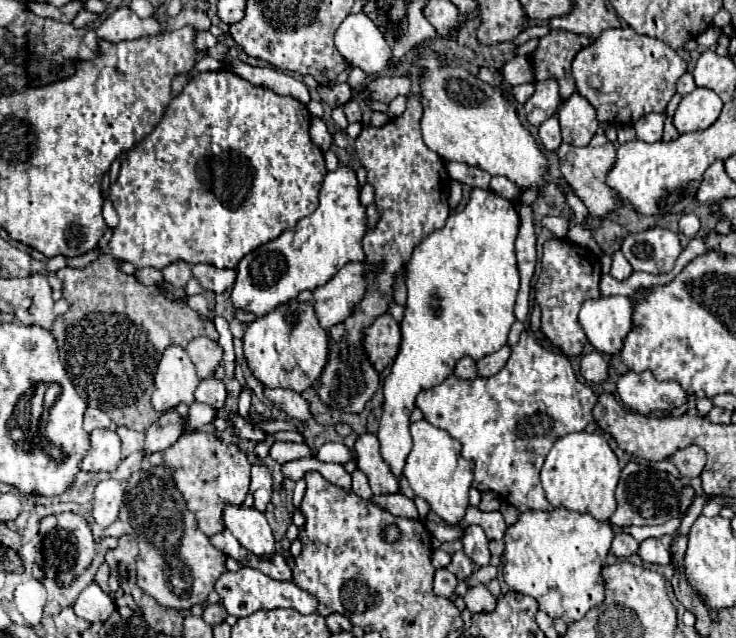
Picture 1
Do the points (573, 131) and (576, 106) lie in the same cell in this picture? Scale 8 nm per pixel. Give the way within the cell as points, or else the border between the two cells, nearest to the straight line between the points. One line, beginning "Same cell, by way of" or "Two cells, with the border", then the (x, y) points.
Same cell, by way of (576, 129)

